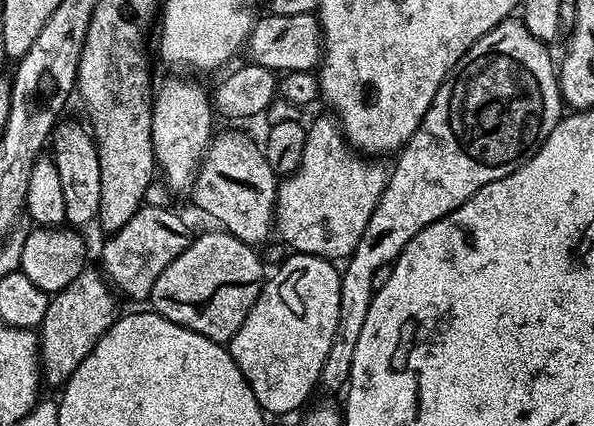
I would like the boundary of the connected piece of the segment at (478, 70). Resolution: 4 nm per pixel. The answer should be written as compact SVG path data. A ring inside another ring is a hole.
M509 17L503 19L498 25L494 25L494 29L490 29L490 33L483 35L479 41L473 45L467 53L460 58L456 68L448 74L442 81L442 85L438 89L438 93L434 97L434 101L430 105L430 109L426 109L426 117L422 117L422 121L418 125L418 129L408 138L408 142L400 148L395 156L396 168L391 168L388 184L384 186L382 197L378 201L378 205L374 209L374 213L370 213L370 221L366 221L366 229L362 233L362 237L358 241L356 248L352 250L351 255L346 260L346 266L343 268L340 276L340 308L338 309L338 329L334 333L334 345L330 345L330 353L326 357L326 365L320 374L319 386L325 387L328 391L337 391L337 393L345 390L348 374L350 373L350 365L354 361L354 348L358 345L358 337L362 334L362 324L366 322L366 313L370 309L370 301L375 292L374 273L383 266L393 264L396 258L402 253L402 249L406 249L406 245L410 245L410 241L414 241L414 237L418 237L418 233L422 233L422 229L426 229L426 225L430 225L434 221L438 221L442 217L446 217L454 209L458 209L458 205L462 205L470 197L474 197L474 193L478 193L478 189L482 189L490 181L498 181L502 177L506 177L510 173L514 173L514 169L526 162L534 153L538 153L538 149L546 141L546 137L550 137L550 133L554 129L554 125L560 122L562 118L562 100L560 97L560 81L558 78L558 67L554 62L554 55L550 52L549 44L543 43L538 37L534 37L534 33L530 33L530 29L526 29L523 18Z

